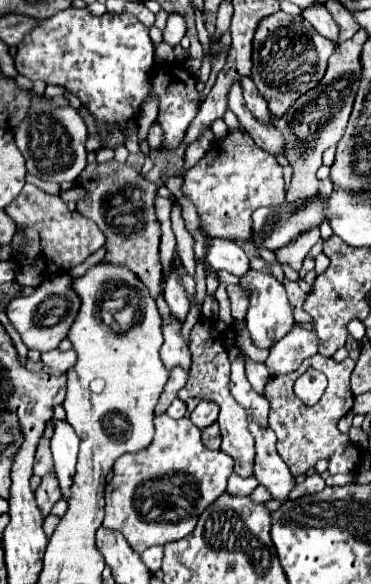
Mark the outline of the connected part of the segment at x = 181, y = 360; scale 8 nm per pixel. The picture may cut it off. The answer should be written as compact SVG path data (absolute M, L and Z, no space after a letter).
M169 318L163 320L163 346L161 346L161 360L167 366L167 370L171 370L173 366L181 366L185 370L189 370L191 366L191 354L187 348L185 338L181 336L181 326L183 322L179 322L177 318Z

